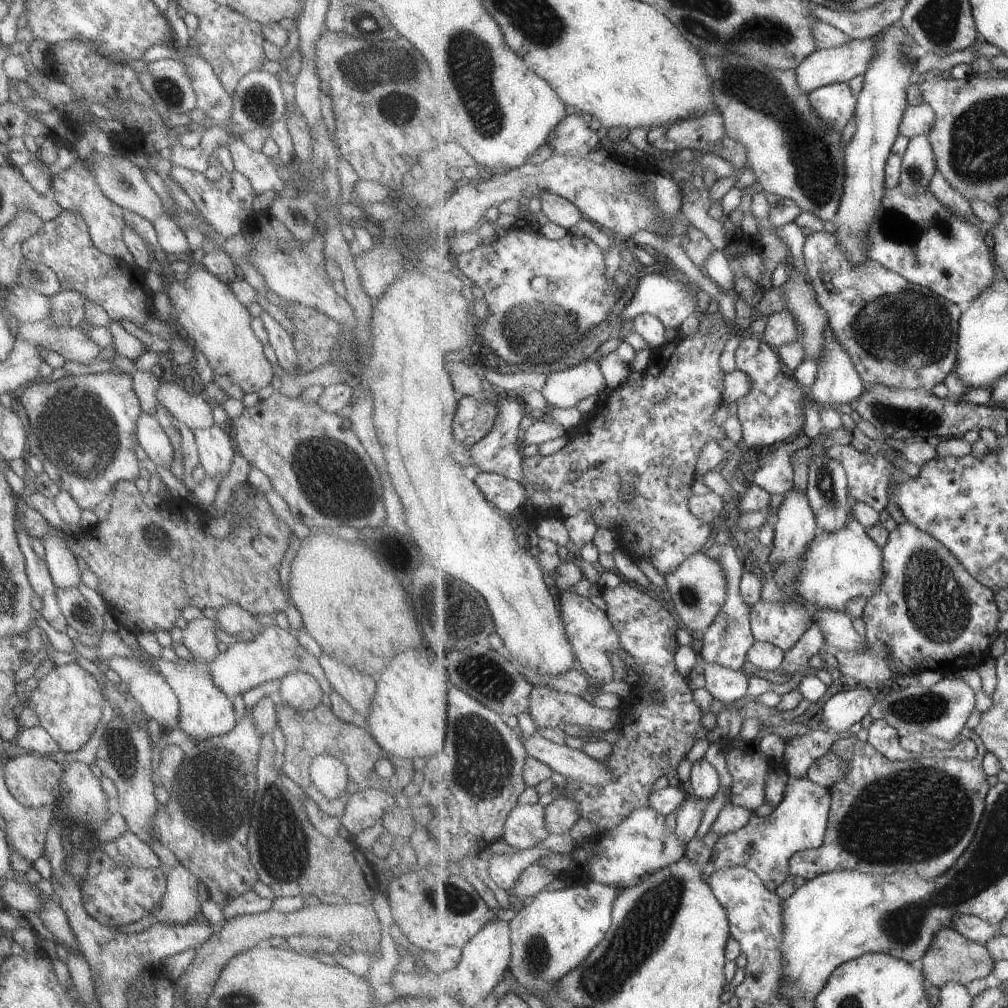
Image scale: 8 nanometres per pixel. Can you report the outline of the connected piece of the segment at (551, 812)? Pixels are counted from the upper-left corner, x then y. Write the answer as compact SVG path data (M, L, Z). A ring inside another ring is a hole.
M559 797L546 808L546 825L550 833L570 832L581 818L578 804L569 797Z

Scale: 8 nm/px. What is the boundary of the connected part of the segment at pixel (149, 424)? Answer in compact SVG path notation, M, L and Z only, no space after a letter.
M141 413L134 426L137 444L155 465L169 470L173 448L153 415Z

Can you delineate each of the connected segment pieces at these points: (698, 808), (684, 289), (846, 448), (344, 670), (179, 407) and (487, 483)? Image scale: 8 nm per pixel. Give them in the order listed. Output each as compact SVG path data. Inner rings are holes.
M689 795L686 801L677 810L677 825L674 830L681 839L689 842L701 824L703 812L707 810L707 806L713 802L711 798L699 798L694 795Z
M650 273L639 279L635 294L628 307L622 312L622 320L628 321L636 316L650 314L660 318L669 330L680 333L683 322L696 313L693 286L677 280L673 275L665 276L660 273Z
M833 445L825 453L837 460L847 472L849 495L883 512L890 501L890 478L895 466L888 458L859 452L852 445Z
M323 653L318 657L318 665L332 690L349 704L355 714L361 716L361 720L365 721L368 717L369 702L373 696L375 682L355 670L349 670L347 666L337 666L333 658Z
M160 379L154 388L157 406L165 407L181 425L187 426L191 431L204 429L213 425L211 403L201 390L187 394L181 386L172 381Z
M484 472L473 473L473 479L485 498L508 516L517 508L523 508L527 500L525 487L519 481Z

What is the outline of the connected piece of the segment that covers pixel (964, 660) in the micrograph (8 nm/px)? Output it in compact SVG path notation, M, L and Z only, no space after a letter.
M906 518L906 521L899 523L895 530L892 530L889 535L888 543L884 546L884 557L886 562L886 577L881 585L880 592L876 594L875 597L871 597L868 600L868 605L864 610L863 620L868 625L867 638L868 640L868 650L867 651L856 651L856 650L835 650L831 649L831 654L835 657L838 663L838 671L841 675L847 675L854 678L859 685L866 684L867 682L877 682L877 683L887 683L888 670L884 662L883 651L891 650L891 654L895 656L895 660L900 662L900 665L908 667L911 672L916 673L918 671L924 670L934 670L941 674L959 671L963 669L977 669L980 664L983 664L987 658L995 656L992 652L992 647L1002 643L1004 638L999 633L999 618L1001 618L1000 607L996 601L996 594L994 590L991 590L984 583L979 582L968 570L961 564L961 561L953 554L949 547L946 547L940 540L937 540L932 534L922 531L919 527L914 525Z

